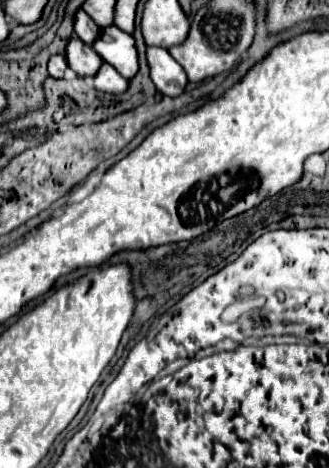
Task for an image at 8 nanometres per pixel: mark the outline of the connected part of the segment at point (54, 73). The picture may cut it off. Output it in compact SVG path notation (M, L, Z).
M55 55L55 57L49 59L49 75L51 75L51 77L61 79L63 73L65 73L65 69L67 69L67 61L65 61L65 57Z

